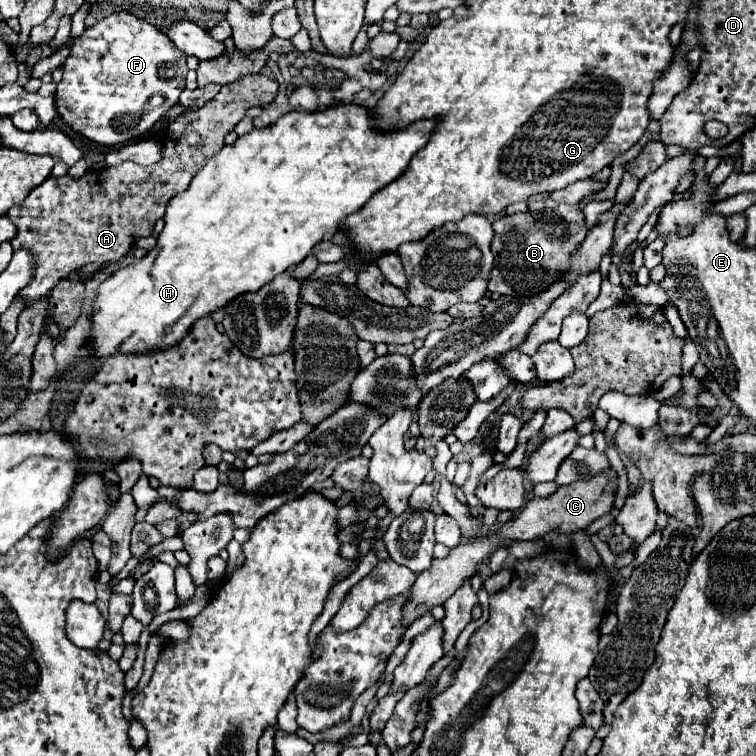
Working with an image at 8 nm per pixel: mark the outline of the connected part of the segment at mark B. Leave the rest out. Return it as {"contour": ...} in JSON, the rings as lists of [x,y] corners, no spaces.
{"contour":[[[558,204],[554,210],[502,216],[494,222],[494,270],[488,282],[490,292],[510,296],[534,296],[560,280],[570,268],[570,256],[580,250],[588,234],[584,212],[578,206]]]}

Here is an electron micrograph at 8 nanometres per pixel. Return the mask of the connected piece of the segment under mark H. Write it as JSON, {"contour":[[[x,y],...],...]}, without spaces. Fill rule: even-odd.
{"contour":[[[338,104],[338,106],[332,106],[324,112],[312,112],[312,114],[288,112],[276,124],[272,124],[264,130],[254,128],[250,134],[240,136],[232,146],[224,146],[220,150],[220,154],[216,154],[212,160],[208,160],[208,164],[192,178],[192,184],[188,186],[188,190],[184,190],[182,194],[176,194],[168,202],[166,216],[164,216],[164,228],[156,238],[156,246],[142,260],[138,260],[136,264],[118,268],[112,276],[108,276],[98,286],[98,294],[96,294],[96,300],[94,300],[94,312],[92,312],[92,332],[90,332],[88,342],[86,342],[94,352],[92,356],[94,358],[108,358],[108,356],[118,354],[118,352],[122,352],[122,354],[148,354],[148,352],[168,350],[168,348],[180,344],[200,318],[210,316],[212,312],[224,308],[236,296],[242,296],[242,294],[248,294],[248,292],[258,292],[274,276],[278,276],[278,274],[286,272],[288,268],[294,268],[296,264],[300,264],[312,252],[312,248],[324,238],[324,234],[338,232],[338,224],[340,224],[342,218],[358,212],[370,200],[370,196],[374,196],[378,190],[388,186],[392,180],[396,180],[406,170],[410,158],[428,142],[434,124],[436,124],[436,120],[420,120],[420,122],[416,122],[416,124],[412,124],[406,130],[400,130],[400,132],[380,132],[372,126],[372,116],[368,114],[366,108],[356,106],[356,104]]]}

